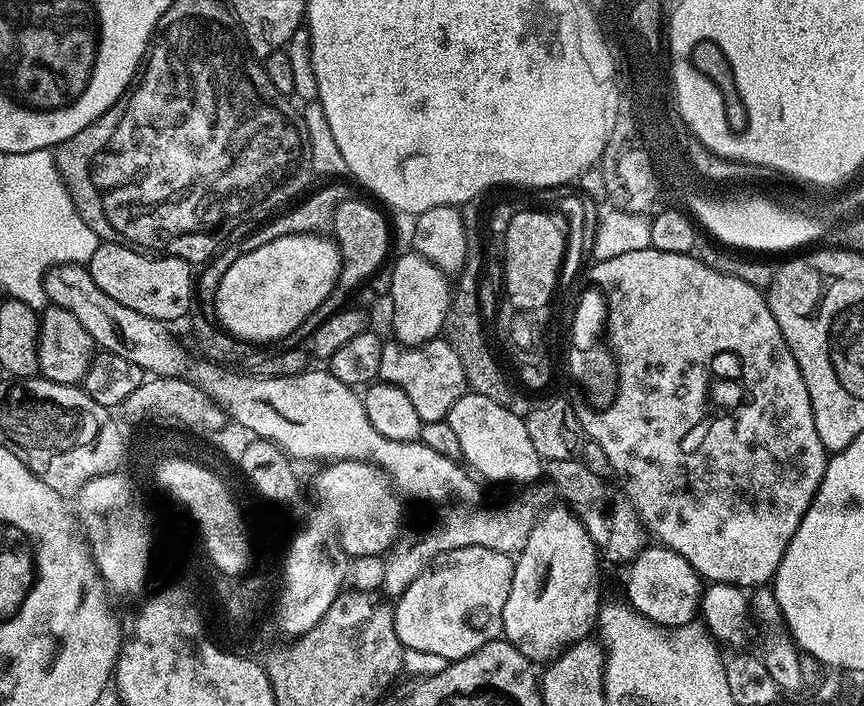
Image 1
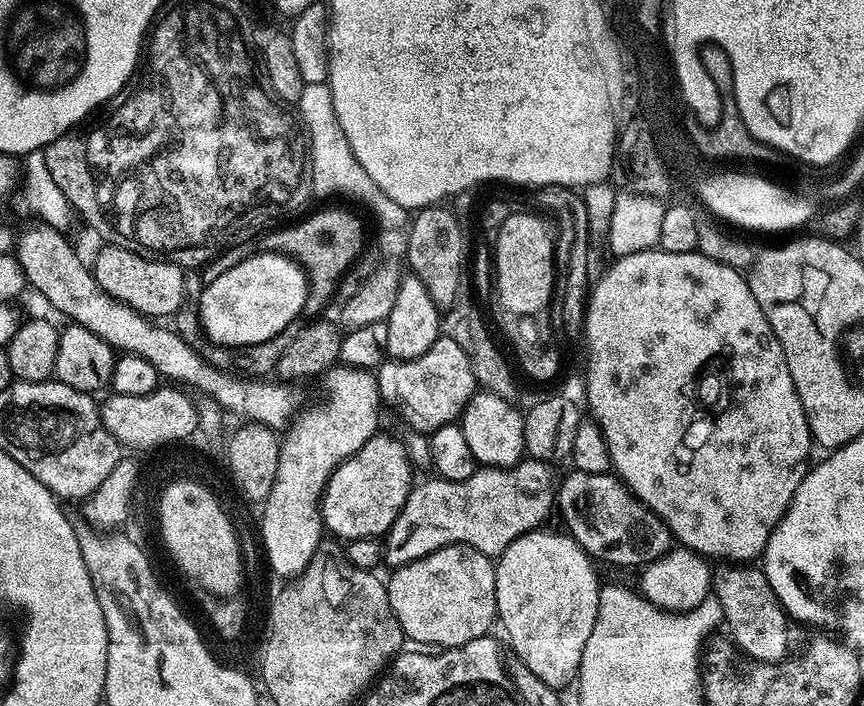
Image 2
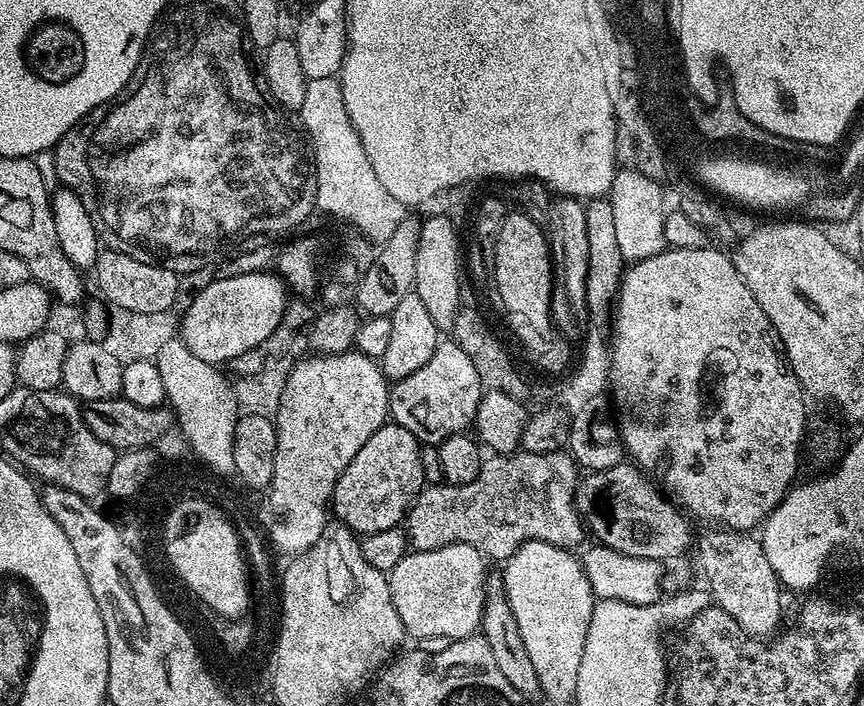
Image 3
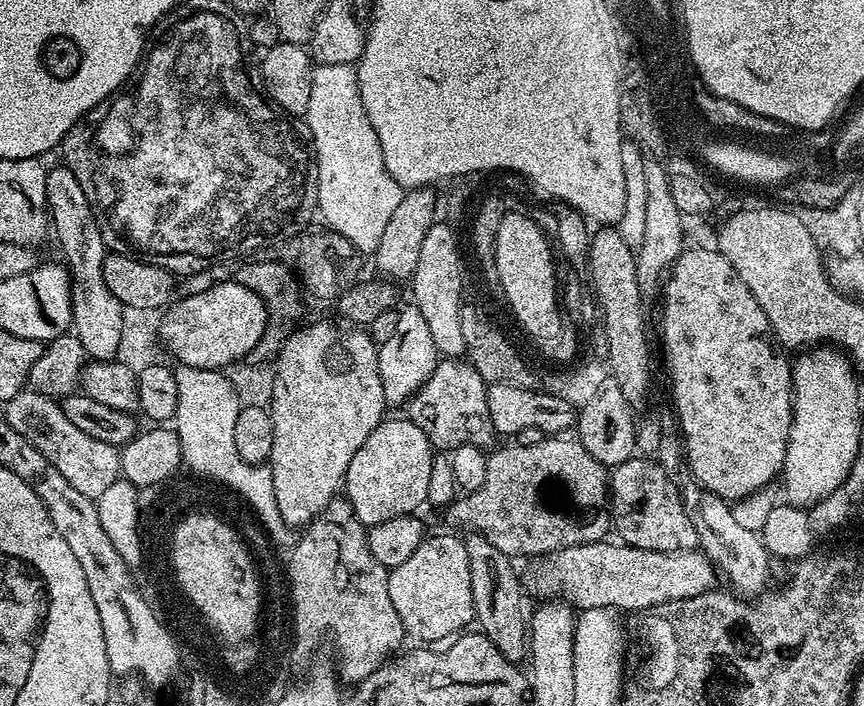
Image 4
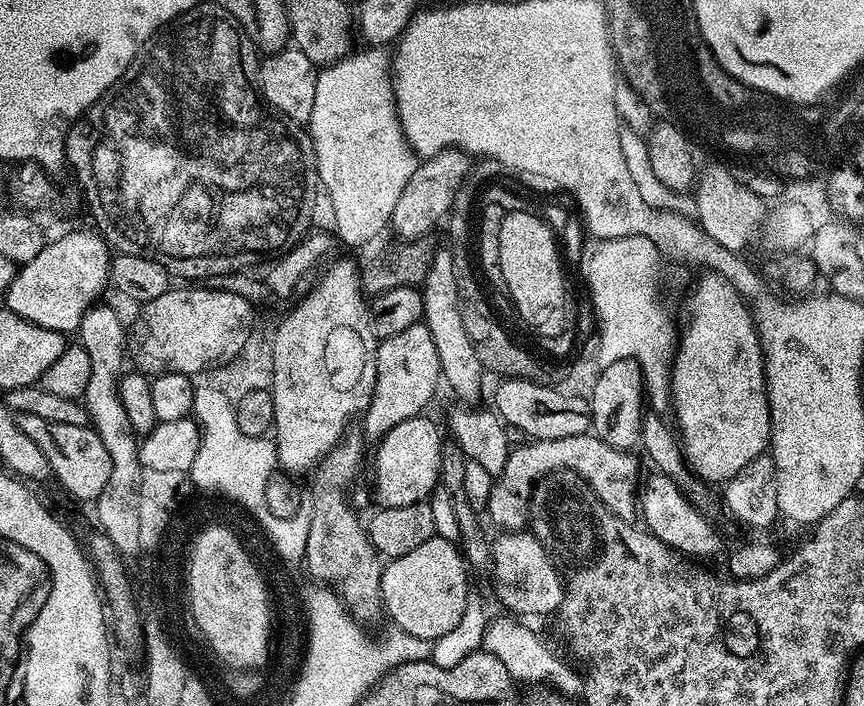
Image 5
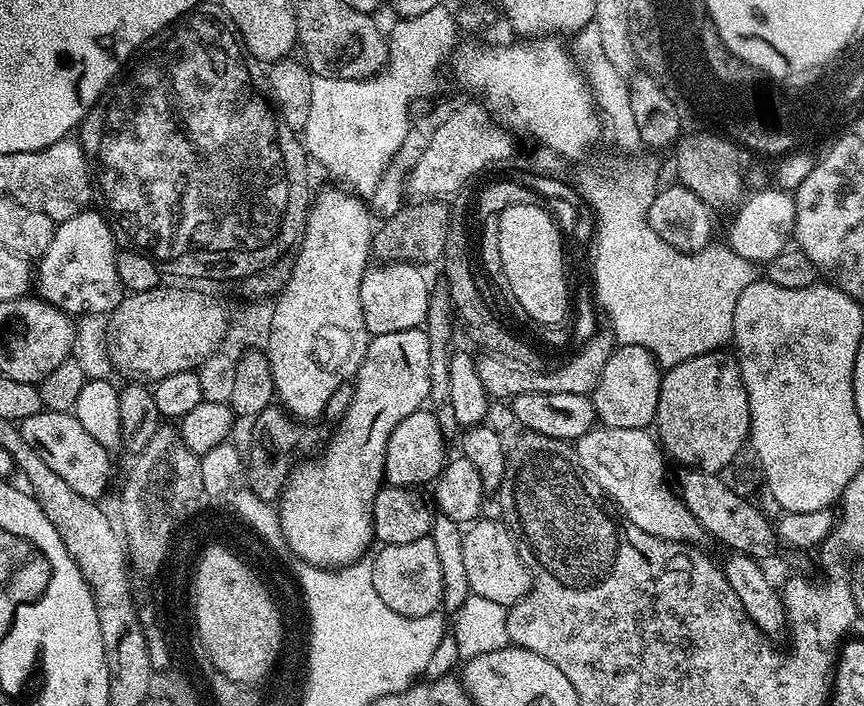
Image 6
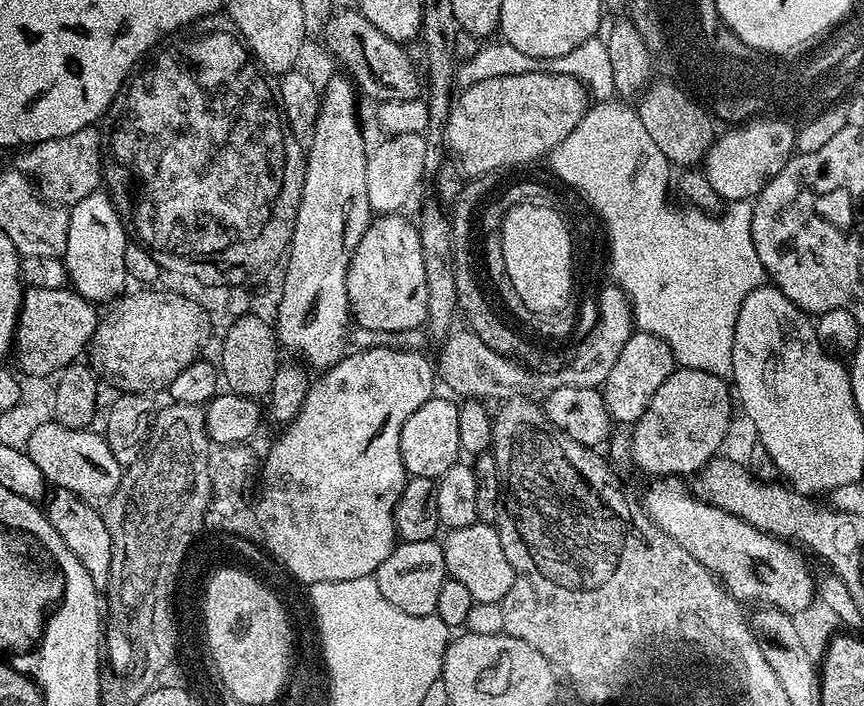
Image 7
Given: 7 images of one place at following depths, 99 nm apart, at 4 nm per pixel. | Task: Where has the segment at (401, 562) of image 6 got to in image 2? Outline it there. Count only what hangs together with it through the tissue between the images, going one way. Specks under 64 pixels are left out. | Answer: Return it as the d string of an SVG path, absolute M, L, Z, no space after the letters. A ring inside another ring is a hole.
M448 544L444 548L439 548L438 551L430 553L428 556L418 558L414 562L410 562L406 566L395 569L391 573L392 577L387 577L386 587L388 589L388 597L390 598L390 606L394 610L394 614L398 618L400 623L400 629L403 630L405 637L409 641L412 640L413 645L416 646L428 646L424 644L433 644L433 649L447 650L449 648L460 648L466 642L470 642L474 638L479 636L489 635L493 631L494 621L497 619L496 614L496 565L486 554L482 554L478 550L474 550L468 544Z

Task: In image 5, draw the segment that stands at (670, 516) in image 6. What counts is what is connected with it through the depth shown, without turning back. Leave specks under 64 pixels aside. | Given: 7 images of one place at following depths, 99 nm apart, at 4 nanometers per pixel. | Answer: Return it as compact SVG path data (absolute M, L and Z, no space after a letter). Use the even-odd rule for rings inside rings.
M583 432L574 438L557 440L532 440L521 447L513 447L502 474L495 477L492 493L486 505L486 513L500 530L521 531L529 523L530 503L528 498L532 487L543 476L560 472L565 468L573 477L587 484L596 499L605 504L613 514L622 520L631 521L638 512L638 480L636 484L636 460L631 451L615 448L602 442L594 434Z

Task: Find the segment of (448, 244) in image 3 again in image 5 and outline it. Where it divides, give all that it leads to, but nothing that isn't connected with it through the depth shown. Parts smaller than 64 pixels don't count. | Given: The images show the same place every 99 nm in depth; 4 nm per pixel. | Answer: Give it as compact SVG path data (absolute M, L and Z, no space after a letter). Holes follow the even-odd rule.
M440 246L433 251L430 270L422 285L424 297L424 315L422 322L430 330L430 338L434 338L434 350L438 350L440 375L443 383L457 396L460 402L476 402L480 391L484 388L486 373L478 362L478 354L474 354L474 346L470 343L470 334L466 334L466 326L462 326L462 281L454 274L453 262L445 255L445 247Z

